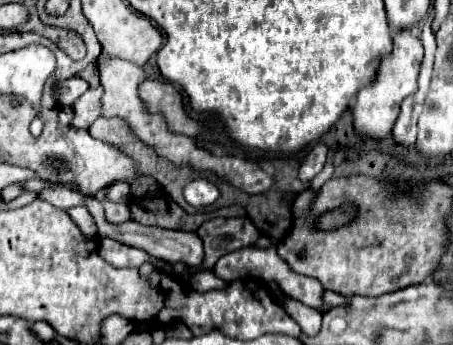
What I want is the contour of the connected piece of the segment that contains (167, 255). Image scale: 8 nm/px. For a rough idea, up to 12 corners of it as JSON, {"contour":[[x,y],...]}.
{"contour":[[85,196],[99,237],[113,237],[167,263],[203,263],[197,233],[135,221],[105,221],[103,205]]}

